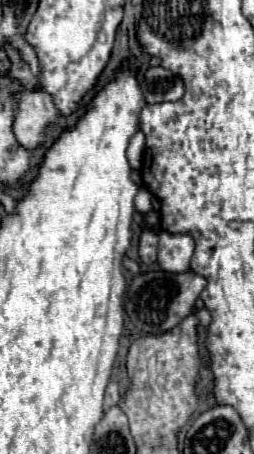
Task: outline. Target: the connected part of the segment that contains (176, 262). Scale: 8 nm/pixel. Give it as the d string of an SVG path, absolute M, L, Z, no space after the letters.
M160 234L158 262L166 272L186 272L194 252L194 238L190 234Z

